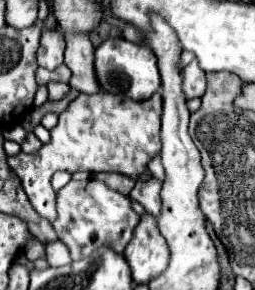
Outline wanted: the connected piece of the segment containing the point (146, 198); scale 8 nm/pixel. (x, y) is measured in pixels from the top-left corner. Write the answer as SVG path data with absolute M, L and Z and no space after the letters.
M149 177L147 181L145 179L137 179L135 181L135 187L131 189L131 199L133 201L139 201L147 213L159 217L159 211L161 211L161 181L155 179L155 177Z

